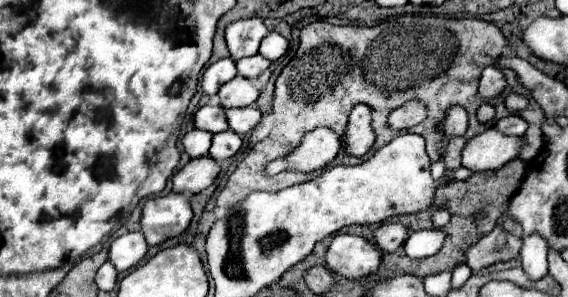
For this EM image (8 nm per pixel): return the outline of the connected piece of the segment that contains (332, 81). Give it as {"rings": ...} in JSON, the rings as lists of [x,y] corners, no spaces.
{"rings":[[[398,16],[396,22],[380,22],[372,28],[360,28],[360,26],[332,26],[328,22],[314,22],[308,24],[302,32],[300,32],[300,48],[296,52],[296,56],[284,66],[284,70],[280,72],[278,80],[276,80],[276,92],[274,92],[274,116],[276,116],[276,126],[272,130],[278,130],[276,134],[270,134],[264,142],[258,142],[248,156],[238,162],[236,170],[230,174],[228,184],[224,186],[224,190],[218,194],[216,198],[216,206],[218,208],[232,208],[234,204],[242,202],[248,194],[256,192],[256,190],[272,190],[278,192],[282,188],[300,184],[300,182],[308,182],[314,176],[318,176],[318,172],[312,174],[298,174],[298,172],[282,172],[276,176],[266,176],[266,164],[286,156],[296,144],[300,144],[302,136],[306,132],[310,132],[316,126],[330,126],[332,130],[336,130],[338,134],[344,134],[346,124],[348,124],[348,114],[356,104],[368,104],[372,108],[372,124],[374,124],[374,134],[376,134],[376,142],[374,142],[374,150],[386,146],[390,140],[394,140],[398,136],[398,130],[392,130],[390,126],[386,126],[388,114],[392,110],[396,110],[398,106],[406,104],[408,100],[420,100],[426,104],[428,108],[428,118],[414,126],[416,134],[422,134],[426,138],[426,152],[432,158],[432,162],[438,162],[442,158],[446,170],[454,170],[460,168],[460,152],[466,144],[464,136],[454,136],[450,138],[450,146],[444,154],[438,152],[436,144],[442,140],[442,134],[438,132],[438,124],[440,120],[444,120],[446,112],[450,110],[450,106],[458,104],[462,108],[466,108],[468,112],[468,132],[480,134],[486,128],[494,126],[496,120],[510,116],[510,110],[506,110],[504,106],[504,96],[508,96],[512,92],[512,88],[518,84],[516,74],[512,70],[504,70],[504,74],[508,74],[508,88],[506,92],[502,92],[498,98],[492,98],[492,106],[496,106],[496,116],[494,120],[486,122],[484,126],[476,120],[476,110],[478,106],[484,102],[484,98],[478,94],[478,82],[480,82],[480,72],[490,66],[496,64],[498,58],[502,56],[502,50],[508,46],[508,38],[502,34],[500,28],[496,28],[490,22],[484,20],[476,20],[476,18],[440,18],[440,16],[432,16],[432,18],[422,18],[422,16]]]}

